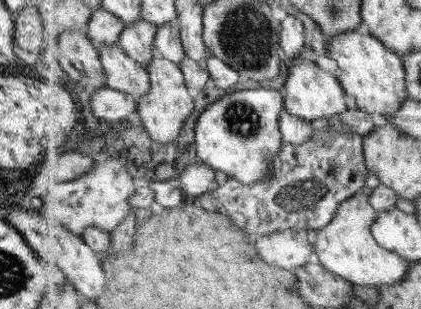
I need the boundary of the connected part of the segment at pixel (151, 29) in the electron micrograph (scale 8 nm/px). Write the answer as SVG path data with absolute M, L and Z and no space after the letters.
M137 19L126 23L118 44L122 49L146 69L148 64L158 55L154 46L158 26L147 19Z

